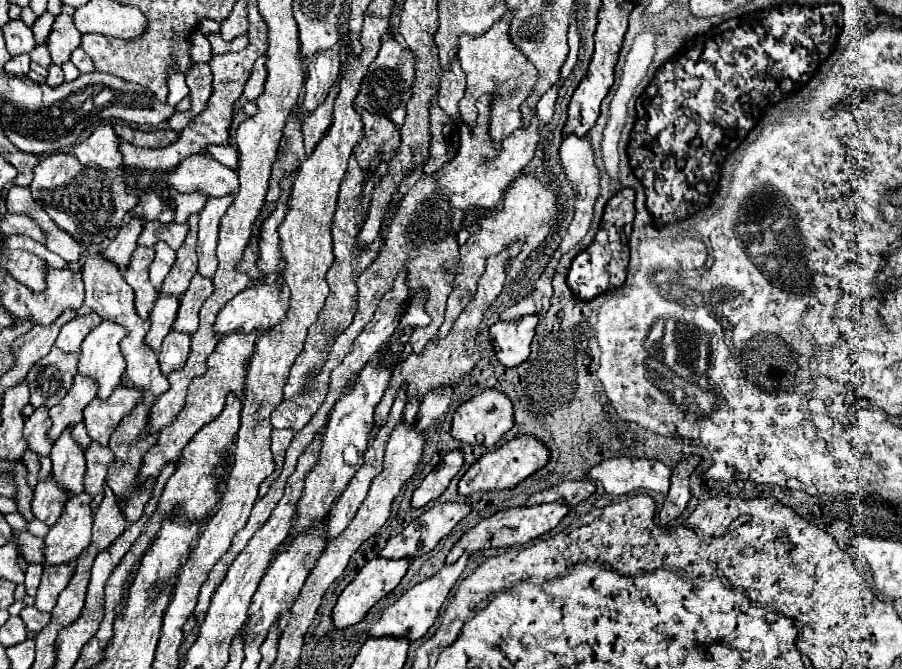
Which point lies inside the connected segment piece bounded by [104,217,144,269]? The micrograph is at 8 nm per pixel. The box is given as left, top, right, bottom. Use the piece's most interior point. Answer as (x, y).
(120, 250)

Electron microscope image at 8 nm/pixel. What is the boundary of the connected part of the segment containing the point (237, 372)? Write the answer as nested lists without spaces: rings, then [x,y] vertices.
[[[252,331],[248,335],[246,333],[230,333],[230,335],[220,339],[214,353],[208,357],[206,373],[192,379],[192,385],[188,387],[188,397],[186,397],[184,409],[178,413],[174,423],[170,423],[166,429],[162,429],[158,433],[156,445],[152,445],[150,451],[144,455],[144,461],[142,461],[142,467],[140,467],[142,469],[140,481],[148,479],[148,477],[158,477],[164,465],[176,463],[180,459],[182,447],[200,431],[200,427],[204,427],[214,417],[218,417],[218,413],[222,413],[226,395],[230,391],[234,391],[236,395],[240,395],[244,391],[246,363],[250,361],[250,357],[254,353],[254,343],[256,343],[256,331]]]

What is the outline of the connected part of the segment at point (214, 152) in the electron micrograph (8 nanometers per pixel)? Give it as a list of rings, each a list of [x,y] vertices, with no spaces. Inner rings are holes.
[[[208,145],[206,153],[230,169],[234,169],[234,165],[238,165],[238,151],[230,145]]]

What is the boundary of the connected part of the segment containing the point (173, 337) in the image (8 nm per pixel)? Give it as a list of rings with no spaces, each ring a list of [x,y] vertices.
[[[170,331],[162,343],[162,349],[158,353],[160,359],[160,369],[164,375],[182,369],[182,365],[188,359],[190,353],[190,333],[182,333],[182,331]]]

